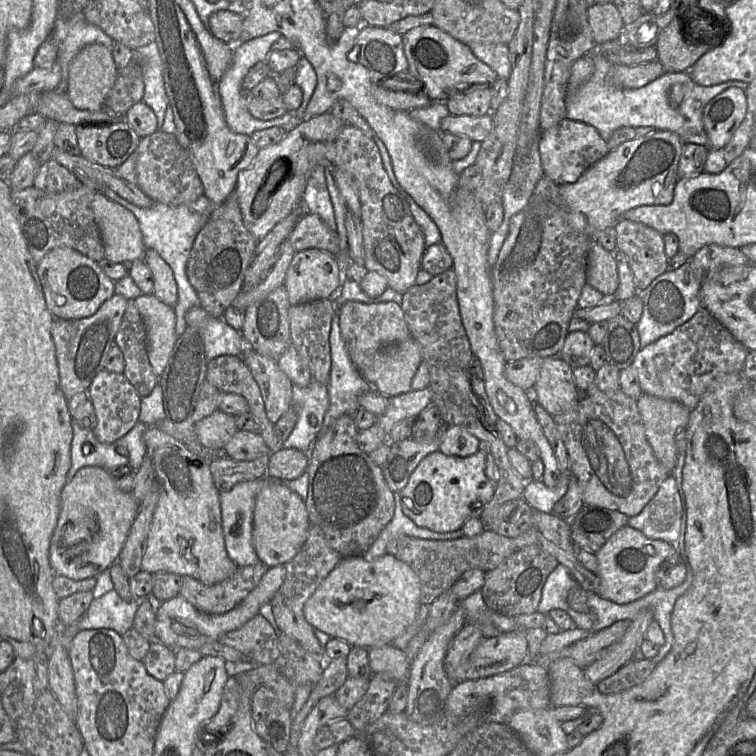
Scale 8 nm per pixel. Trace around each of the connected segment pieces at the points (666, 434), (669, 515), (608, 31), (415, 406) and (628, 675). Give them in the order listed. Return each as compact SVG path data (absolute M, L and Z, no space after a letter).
M645 393L636 401L646 439L660 464L671 472L677 463L675 434L686 427L691 410L679 402Z
M669 475L642 510L628 518L627 524L647 538L675 544L680 535L681 519L680 494L675 478Z
M612 2L590 6L587 16L596 44L618 38L625 27L618 9Z
M426 387L389 398L389 405L377 423L388 434L400 421L415 419L432 402L432 391Z
M637 654L635 658L618 669L613 675L597 683L601 693L615 694L644 682L654 671L656 664Z

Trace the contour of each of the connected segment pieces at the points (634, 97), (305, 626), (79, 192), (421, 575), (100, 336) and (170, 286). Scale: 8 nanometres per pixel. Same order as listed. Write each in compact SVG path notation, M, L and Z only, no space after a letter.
M596 49L591 53L594 59L593 74L581 87L566 95L566 117L570 120L581 121L593 126L606 141L618 128L649 126L654 127L656 130L666 130L677 134L684 144L694 143L707 147L708 137L703 124L703 111L706 104L730 87L738 87L745 91L748 86L745 82L734 80L713 86L700 86L692 80L689 72L666 72L641 88L626 89L612 83L610 79L612 63L608 57L599 53Z
M310 525L306 542L298 554L284 565L286 567L285 580L270 601L275 621L280 630L296 640L319 662L326 661L325 651L315 636L315 629L305 619L303 609L310 596L342 559L343 557L329 546L323 530L317 525Z
M84 184L63 193L47 193L35 187L11 190L15 213L35 263L38 264L57 247L72 248L95 262L107 261L101 233L91 208L98 192Z
M534 526L517 537L509 538L499 535L489 529L473 537L460 537L452 540L427 540L407 535L399 535L387 544L387 554L393 555L408 564L420 580L420 602L430 605L440 595L451 589L460 576L471 569L484 572L495 569L504 559L517 550L539 544Z
M115 293L90 317L79 320L55 318L52 337L56 348L61 387L67 400L79 392L87 392L96 375L104 370L105 359L115 343L128 302L122 295Z
M146 249L142 260L153 276L153 295L174 308L178 301L178 289L172 269L153 249Z

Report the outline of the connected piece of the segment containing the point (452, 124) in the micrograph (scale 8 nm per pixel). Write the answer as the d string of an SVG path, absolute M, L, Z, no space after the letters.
M491 114L484 116L448 115L440 125L440 132L463 135L472 141L483 142L493 129Z

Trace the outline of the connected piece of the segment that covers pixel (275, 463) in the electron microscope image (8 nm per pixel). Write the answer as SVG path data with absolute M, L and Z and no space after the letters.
M282 448L270 454L266 477L282 481L295 480L306 473L308 463L304 452L293 448Z

